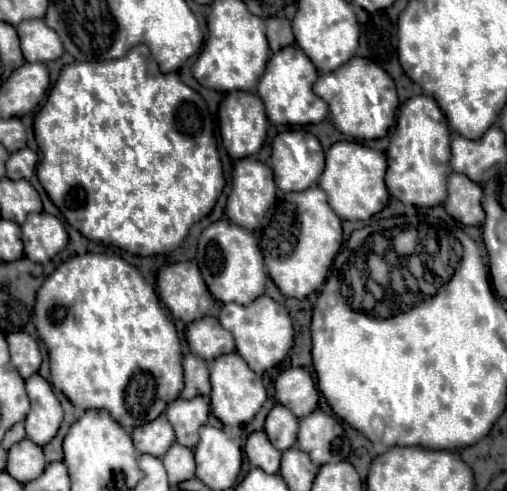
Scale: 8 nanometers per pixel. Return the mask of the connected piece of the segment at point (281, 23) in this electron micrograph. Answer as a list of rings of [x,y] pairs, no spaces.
[[[271,17],[265,21],[267,25],[267,39],[271,51],[279,51],[279,47],[285,47],[287,43],[293,43],[293,33],[291,33],[291,23],[285,17]]]

